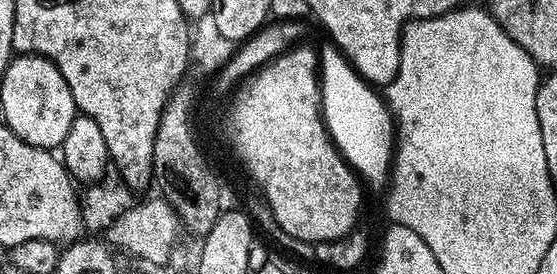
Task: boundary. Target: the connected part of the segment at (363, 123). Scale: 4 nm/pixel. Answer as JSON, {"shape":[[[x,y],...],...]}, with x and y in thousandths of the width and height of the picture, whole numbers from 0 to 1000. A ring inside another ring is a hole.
{"shape":[[[594,153],[573,182],[573,332],[578,434],[621,595],[670,701],[693,690],[709,540],[709,453],[689,361],[627,234]]]}

